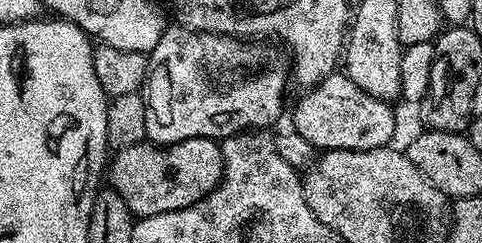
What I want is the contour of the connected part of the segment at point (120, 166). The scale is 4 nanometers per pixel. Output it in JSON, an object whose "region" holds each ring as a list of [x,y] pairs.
{"region":[[[194,137],[172,145],[144,143],[125,147],[109,161],[110,188],[125,199],[125,207],[129,207],[131,216],[136,219],[193,207],[193,203],[205,199],[205,195],[219,186],[222,177],[223,156],[219,141],[214,137]]]}

